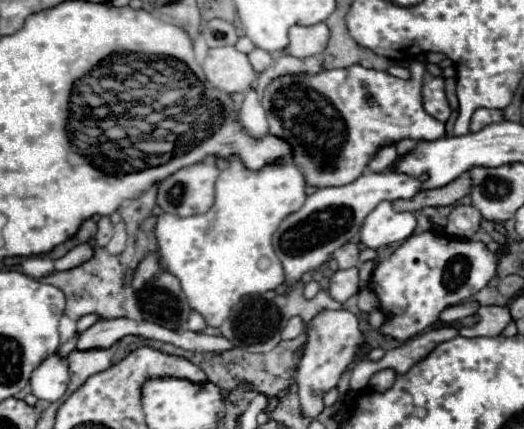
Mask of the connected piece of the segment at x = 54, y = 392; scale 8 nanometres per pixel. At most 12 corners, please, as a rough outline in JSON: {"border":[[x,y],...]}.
{"border":[[52,355],[34,369],[38,399],[62,399],[70,381],[68,361]]}

